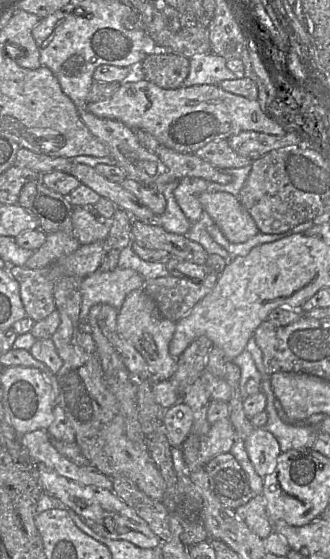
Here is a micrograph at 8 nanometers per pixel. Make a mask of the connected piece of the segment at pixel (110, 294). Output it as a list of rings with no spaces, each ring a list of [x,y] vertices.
[[[119,267],[108,272],[95,271],[83,278],[80,285],[79,331],[88,331],[87,319],[92,306],[108,304],[118,311],[126,296],[143,288],[144,284],[145,280],[138,272]]]

